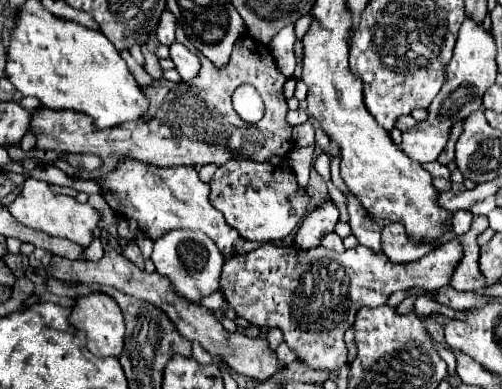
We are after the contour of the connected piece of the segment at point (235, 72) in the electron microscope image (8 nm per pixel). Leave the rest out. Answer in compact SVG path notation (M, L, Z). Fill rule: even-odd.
M241 37L237 39L237 45L233 45L231 59L227 65L223 65L223 69L217 69L209 59L201 59L201 73L193 81L171 83L159 79L151 87L145 87L143 91L151 101L145 121L97 131L93 127L93 119L89 119L85 113L53 111L47 107L35 109L31 113L31 131L37 137L35 149L47 149L55 153L93 153L103 159L103 167L99 169L101 175L107 175L123 159L133 159L155 167L201 167L207 163L223 165L231 159L269 161L271 155L285 157L293 149L291 127L285 121L285 81L287 77L277 69L269 47L253 41L253 37ZM241 83L251 83L263 97L265 117L257 125L241 121L231 105L231 93Z

